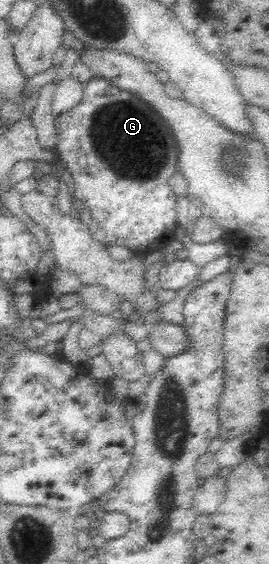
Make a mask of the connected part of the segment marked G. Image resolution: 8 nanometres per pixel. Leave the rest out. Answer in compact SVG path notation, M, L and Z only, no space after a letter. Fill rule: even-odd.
M94 76L84 85L83 97L80 99L80 102L74 108L55 115L54 119L54 128L57 134L57 143L55 144L54 151L59 161L64 164L64 168L68 170L70 178L72 178L74 183L73 195L88 206L90 215L94 219L93 229L102 238L106 246L126 247L139 254L150 254L152 251L161 250L174 240L178 226L176 211L178 197L170 190L169 186L170 178L178 175L178 170L176 170L176 164L178 164L176 142L174 142L174 136L172 136L171 127L155 111L155 108L148 106L144 100L140 100L136 93L120 90L117 84L113 84L105 78Z

